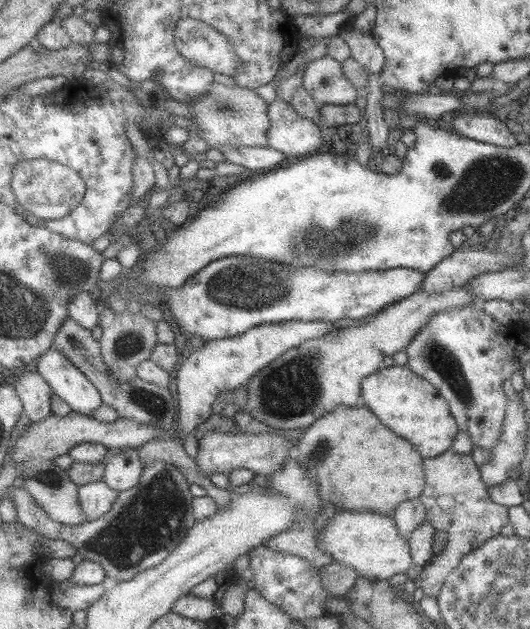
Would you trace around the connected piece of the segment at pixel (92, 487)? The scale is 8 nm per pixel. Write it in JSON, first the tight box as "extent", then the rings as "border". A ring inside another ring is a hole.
{"extent":[80,480,121,521],"border":[[[104,480],[87,483],[80,487],[80,500],[83,512],[87,514],[87,521],[97,520],[114,507],[121,492],[112,489]]]}

